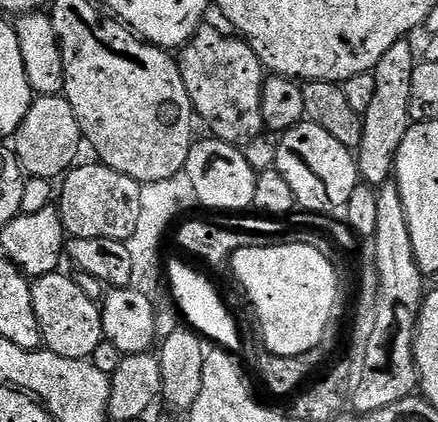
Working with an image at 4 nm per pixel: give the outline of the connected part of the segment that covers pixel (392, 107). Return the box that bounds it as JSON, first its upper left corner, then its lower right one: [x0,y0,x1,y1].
[355,39,418,187]

